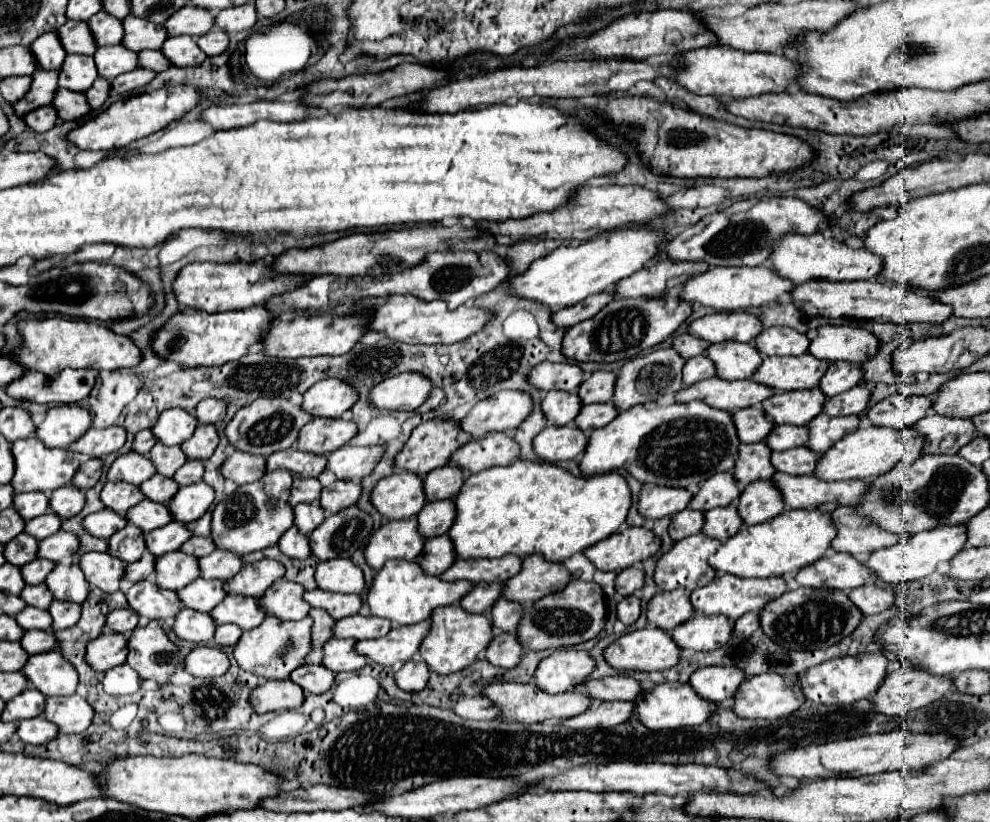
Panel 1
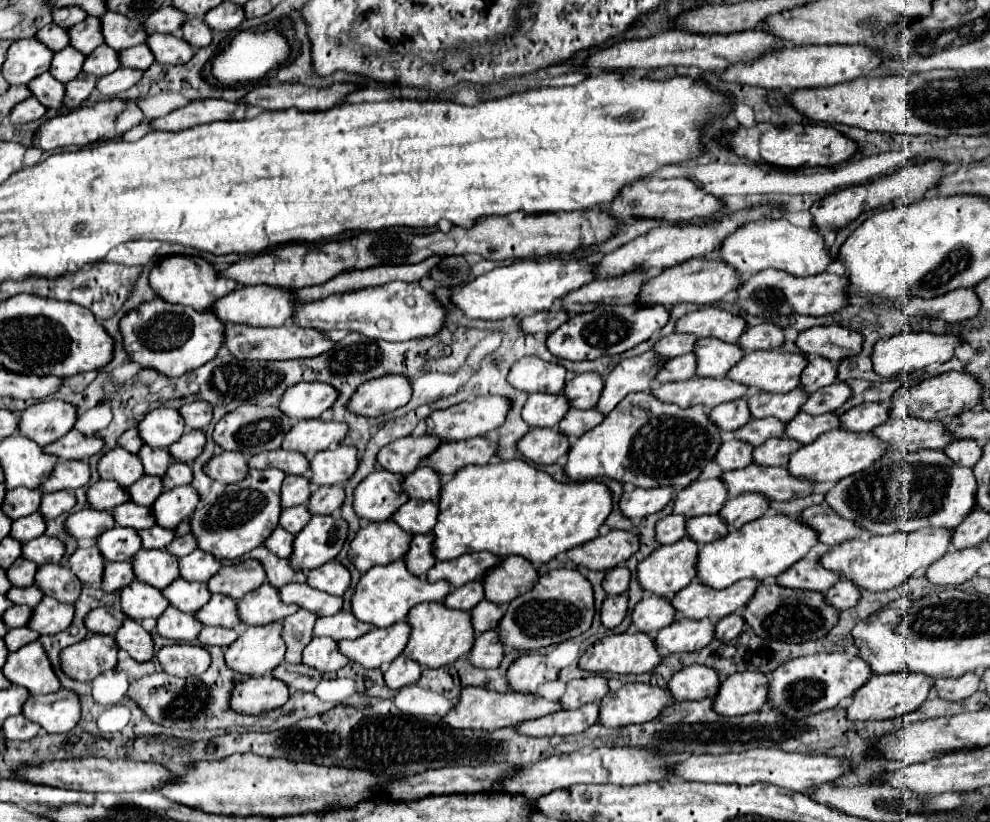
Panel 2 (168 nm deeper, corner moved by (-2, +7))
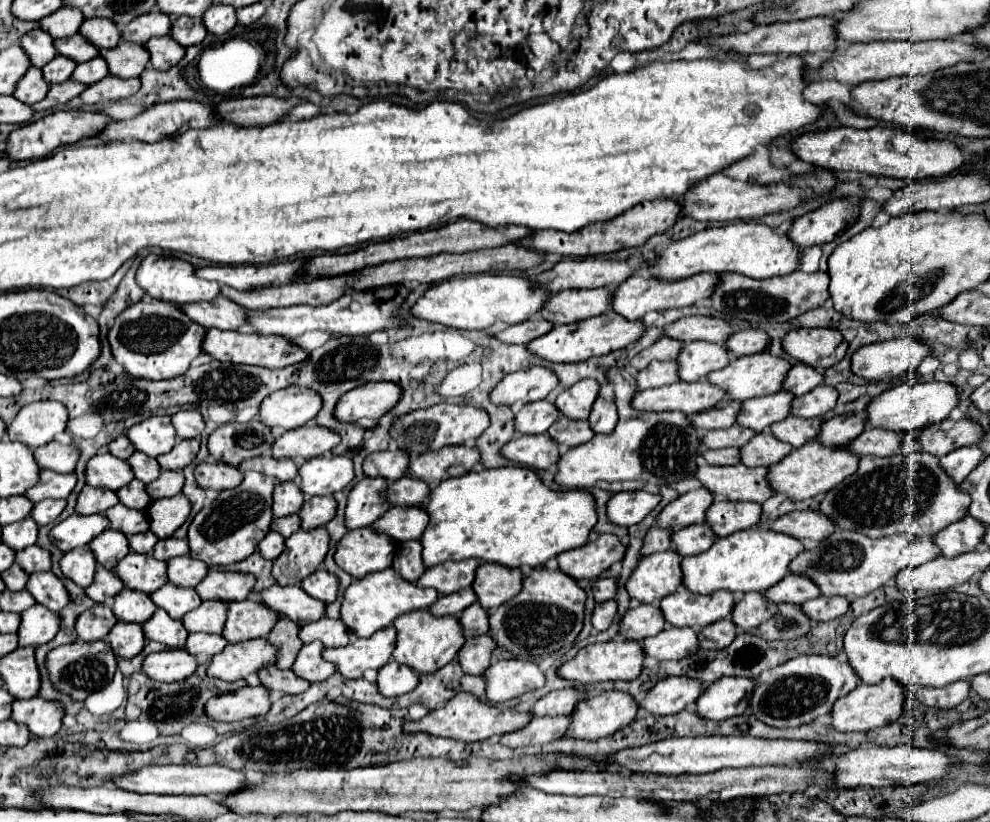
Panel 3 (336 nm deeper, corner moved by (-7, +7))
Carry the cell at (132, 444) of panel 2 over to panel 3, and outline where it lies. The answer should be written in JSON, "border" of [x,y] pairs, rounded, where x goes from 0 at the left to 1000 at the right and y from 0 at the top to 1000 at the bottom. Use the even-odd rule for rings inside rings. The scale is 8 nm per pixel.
{"border":[[[120,530],[118,535],[110,538],[108,547],[110,547],[114,555],[122,557],[122,560],[130,560],[130,555],[134,552],[134,543],[132,543],[132,538],[130,538],[126,530]]]}

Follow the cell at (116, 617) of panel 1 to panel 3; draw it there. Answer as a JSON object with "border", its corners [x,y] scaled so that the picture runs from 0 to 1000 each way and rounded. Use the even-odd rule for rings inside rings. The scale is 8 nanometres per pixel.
{"border":[[[96,735],[94,740],[86,742],[78,757],[76,757],[76,766],[78,766],[78,776],[82,781],[94,781],[94,779],[104,779],[106,771],[110,771],[110,766],[118,759],[118,754],[114,752],[114,745],[110,737],[106,735]]]}

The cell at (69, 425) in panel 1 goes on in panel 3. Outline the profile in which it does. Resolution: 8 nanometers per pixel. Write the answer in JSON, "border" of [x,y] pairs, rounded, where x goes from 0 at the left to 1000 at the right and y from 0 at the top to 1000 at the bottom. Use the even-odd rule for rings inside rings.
{"border":[[[45,487],[33,489],[19,499],[13,513],[7,518],[9,535],[23,538],[31,547],[52,538],[56,528],[64,526],[68,516],[68,499],[62,489]]]}

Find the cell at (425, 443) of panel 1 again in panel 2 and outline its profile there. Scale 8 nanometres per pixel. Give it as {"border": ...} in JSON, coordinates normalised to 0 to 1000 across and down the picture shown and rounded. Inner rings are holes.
{"border":[[[428,528],[422,533],[408,530],[394,538],[382,550],[382,564],[388,572],[410,579],[418,574],[428,562],[428,557],[432,557],[432,552],[436,552],[442,543],[444,543],[444,533],[436,528]]]}

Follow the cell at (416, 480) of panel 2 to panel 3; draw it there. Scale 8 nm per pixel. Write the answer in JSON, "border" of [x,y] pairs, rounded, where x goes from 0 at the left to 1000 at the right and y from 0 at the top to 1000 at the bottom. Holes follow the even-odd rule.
{"border":[[[413,579],[395,586],[391,594],[391,608],[395,616],[427,616],[431,603],[433,603],[433,591]]]}

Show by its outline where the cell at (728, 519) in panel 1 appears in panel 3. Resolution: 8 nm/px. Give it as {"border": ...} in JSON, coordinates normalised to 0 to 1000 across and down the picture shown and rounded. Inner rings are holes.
{"border":[[[700,637],[694,640],[692,645],[684,645],[678,650],[680,669],[690,679],[712,672],[720,657],[722,657],[720,645],[716,645],[712,637]]]}

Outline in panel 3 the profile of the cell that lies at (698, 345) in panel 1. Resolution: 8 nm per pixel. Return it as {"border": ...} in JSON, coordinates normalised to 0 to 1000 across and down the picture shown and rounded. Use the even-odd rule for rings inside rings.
{"border":[[[666,411],[660,421],[656,421],[656,423],[652,423],[652,426],[647,426],[643,433],[639,433],[637,438],[635,438],[635,443],[645,453],[645,450],[649,450],[652,445],[656,445],[656,440],[660,440],[660,438],[682,438],[684,436],[684,431],[688,428],[688,416],[684,416],[684,414],[676,414],[676,411]]]}

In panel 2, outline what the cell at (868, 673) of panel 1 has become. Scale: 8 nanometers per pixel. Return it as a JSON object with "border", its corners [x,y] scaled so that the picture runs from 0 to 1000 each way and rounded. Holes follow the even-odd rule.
{"border":[[[830,793],[820,798],[808,798],[778,820],[778,854],[796,873],[808,873],[824,869],[844,859],[848,852],[859,849],[881,822],[877,805],[869,798],[857,798],[853,793]]]}

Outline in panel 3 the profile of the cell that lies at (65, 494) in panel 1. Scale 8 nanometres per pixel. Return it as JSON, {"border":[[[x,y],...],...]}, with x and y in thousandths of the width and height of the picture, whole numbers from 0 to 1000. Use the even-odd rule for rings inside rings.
{"border":[[[43,608],[43,611],[37,611],[31,620],[31,630],[39,637],[39,640],[45,640],[45,637],[52,637],[58,633],[58,628],[64,623],[66,618],[66,608]]]}

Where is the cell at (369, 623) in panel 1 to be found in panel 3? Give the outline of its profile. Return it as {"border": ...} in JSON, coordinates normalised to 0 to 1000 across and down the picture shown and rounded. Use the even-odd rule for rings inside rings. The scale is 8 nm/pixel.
{"border":[[[324,752],[316,759],[302,764],[302,776],[306,783],[322,779],[328,788],[351,786],[353,774],[355,771],[353,771],[353,766],[348,766],[348,762],[344,762],[344,754],[334,754],[334,752]]]}

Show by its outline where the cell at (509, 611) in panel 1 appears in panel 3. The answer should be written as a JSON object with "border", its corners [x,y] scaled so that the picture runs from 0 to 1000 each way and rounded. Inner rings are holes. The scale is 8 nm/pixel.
{"border":[[[476,735],[472,737],[468,745],[466,745],[466,764],[468,764],[468,774],[470,776],[476,776],[476,774],[484,774],[484,771],[492,771],[494,766],[494,749],[490,742],[486,742],[486,737]]]}

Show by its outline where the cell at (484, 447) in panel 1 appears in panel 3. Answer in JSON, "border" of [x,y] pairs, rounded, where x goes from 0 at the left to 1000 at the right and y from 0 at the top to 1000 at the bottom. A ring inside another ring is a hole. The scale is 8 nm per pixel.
{"border":[[[454,543],[441,550],[415,557],[411,577],[415,582],[431,586],[433,594],[437,594],[441,591],[441,586],[447,586],[449,582],[472,577],[480,564],[482,547],[470,543]]]}

